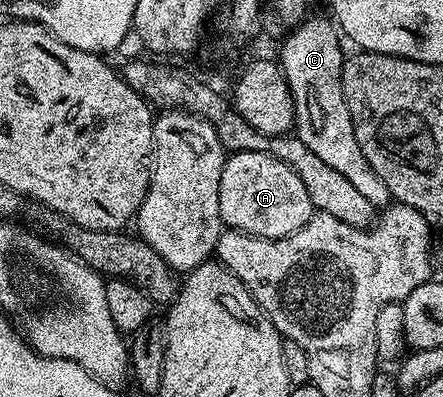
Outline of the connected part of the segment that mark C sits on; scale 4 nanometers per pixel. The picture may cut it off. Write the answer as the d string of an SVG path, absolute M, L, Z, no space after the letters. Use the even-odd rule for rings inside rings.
M308 16L290 30L291 33L283 41L279 49L277 64L282 69L289 83L291 98L295 104L294 132L324 163L329 163L333 171L345 175L349 183L360 195L365 195L369 203L383 207L392 200L391 192L385 187L381 175L369 167L365 155L361 155L361 147L357 143L357 135L353 135L353 119L349 115L349 107L343 98L341 75L345 52L339 46L341 33L333 24L332 18Z

